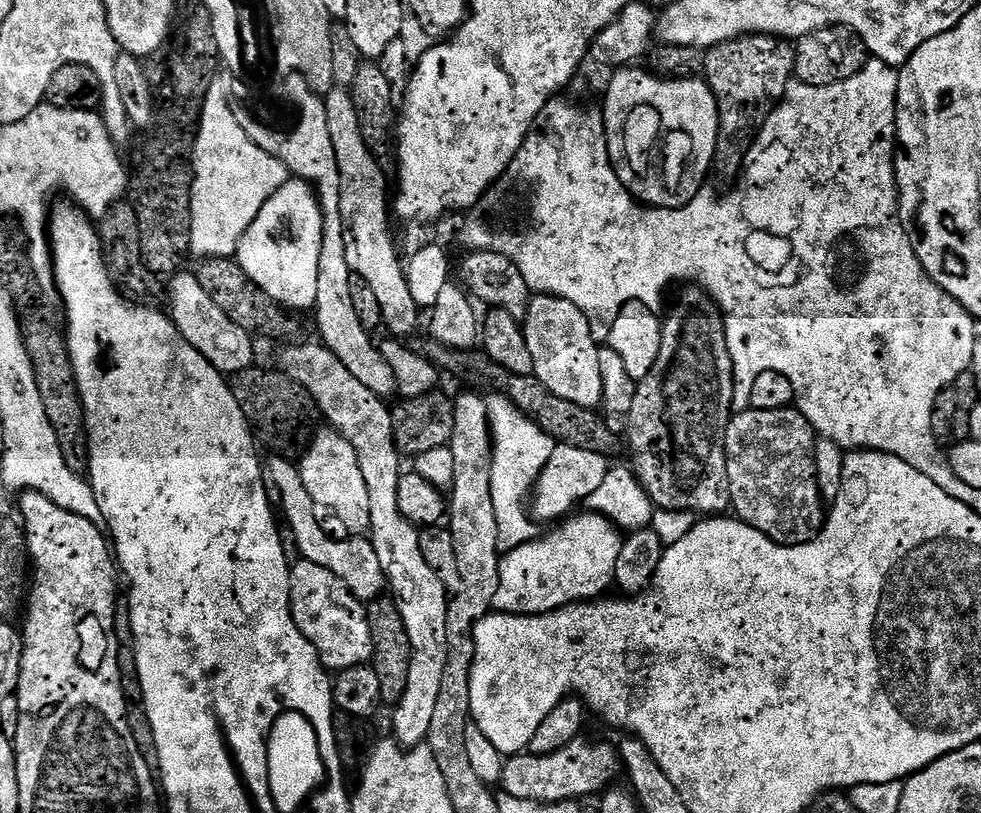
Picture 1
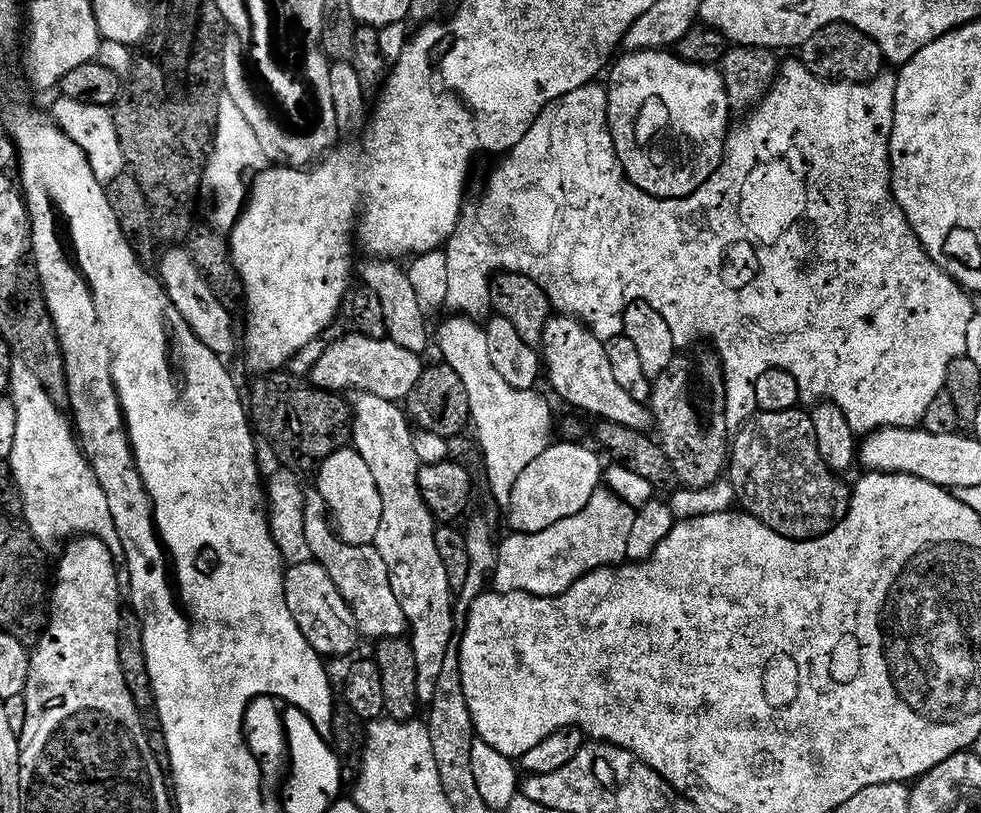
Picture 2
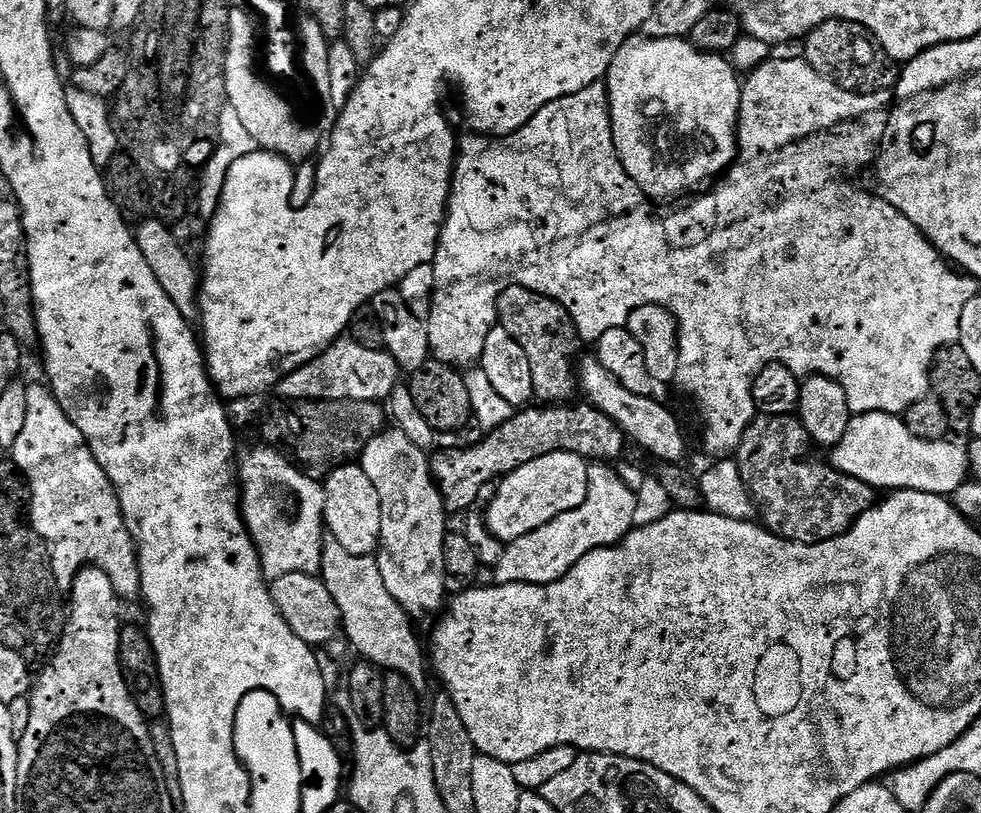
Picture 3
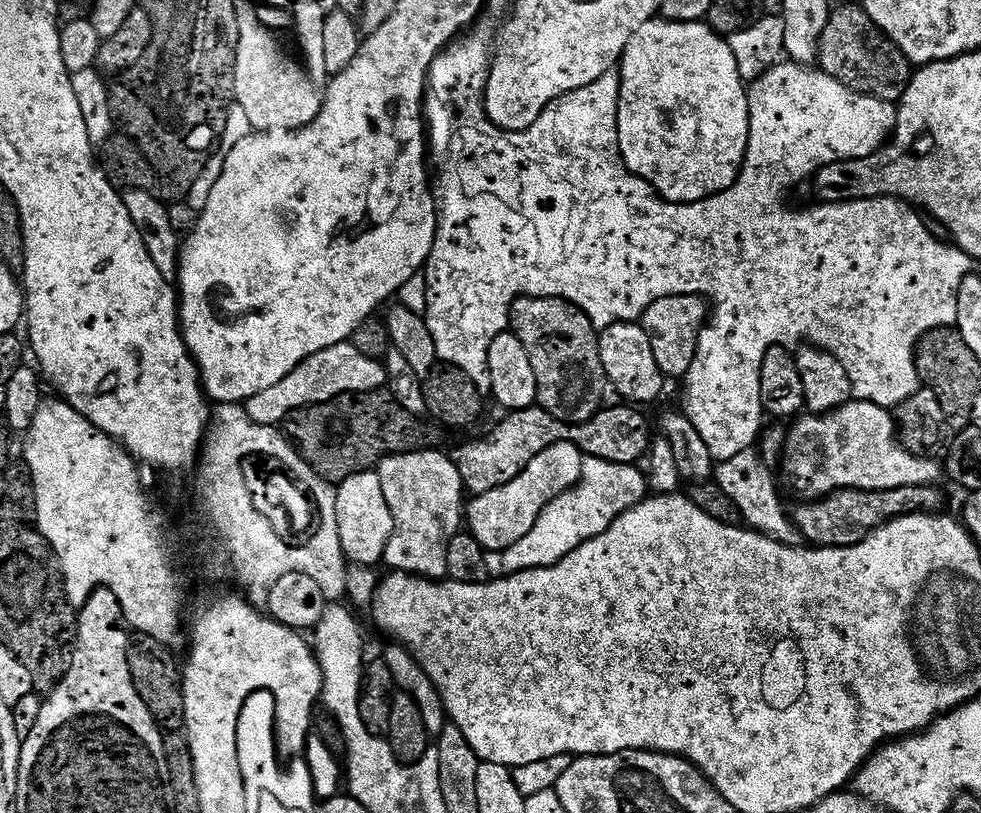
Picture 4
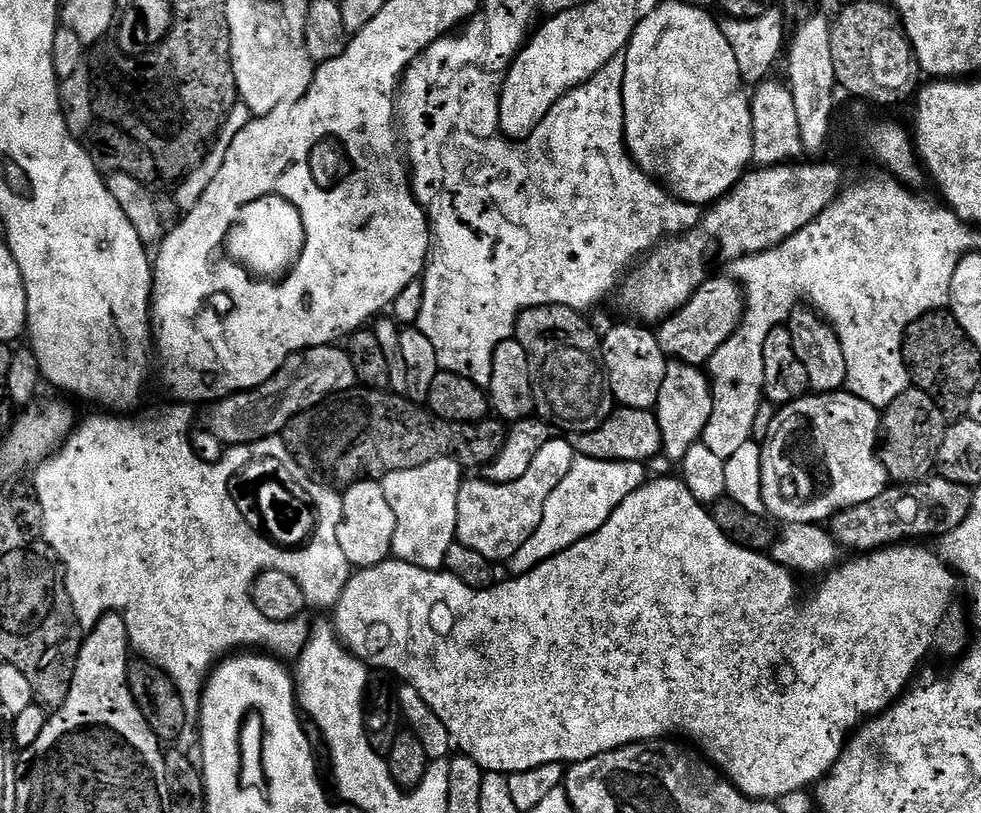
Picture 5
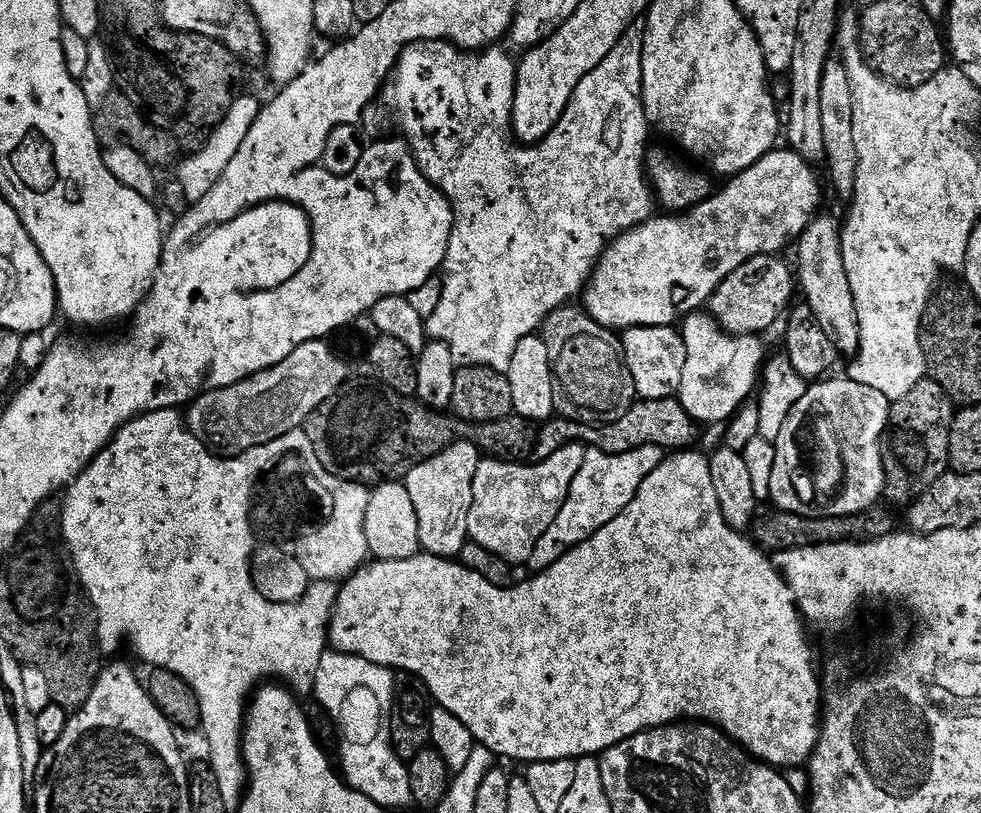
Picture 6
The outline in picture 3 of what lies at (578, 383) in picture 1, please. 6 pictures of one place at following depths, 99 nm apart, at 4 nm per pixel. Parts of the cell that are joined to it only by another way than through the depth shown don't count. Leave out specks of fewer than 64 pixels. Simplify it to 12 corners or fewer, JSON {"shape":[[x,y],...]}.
{"shape":[[594,356],[579,363],[587,401],[665,463],[684,462],[679,420],[626,390]]}

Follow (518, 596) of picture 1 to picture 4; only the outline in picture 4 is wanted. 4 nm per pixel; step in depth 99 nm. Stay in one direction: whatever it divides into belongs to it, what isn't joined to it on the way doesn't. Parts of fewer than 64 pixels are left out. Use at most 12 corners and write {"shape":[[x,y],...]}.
{"shape":[[587,457],[504,550],[511,574],[556,565],[647,497],[637,465]]}

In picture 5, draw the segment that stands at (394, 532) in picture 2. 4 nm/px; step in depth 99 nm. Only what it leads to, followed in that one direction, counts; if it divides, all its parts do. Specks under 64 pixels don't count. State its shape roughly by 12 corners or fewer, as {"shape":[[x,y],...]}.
{"shape":[[443,456],[385,476],[392,556],[440,570],[466,476]]}

